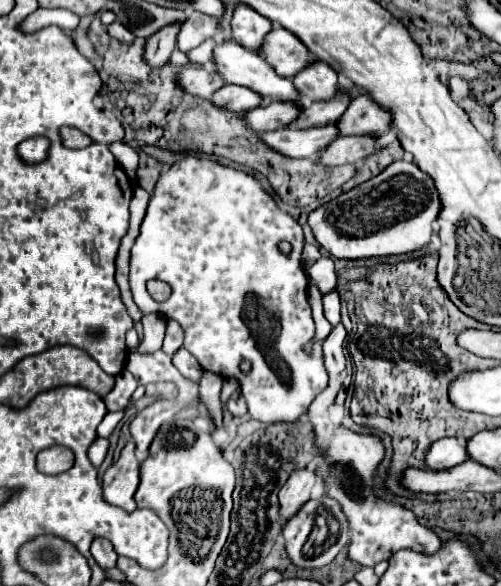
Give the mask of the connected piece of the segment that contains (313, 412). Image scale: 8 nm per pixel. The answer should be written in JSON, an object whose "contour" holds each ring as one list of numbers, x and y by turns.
{"contour":[[337,324,323,342,323,358,329,374,329,384,309,406,309,420,315,432,315,448,321,454,321,462,313,470,317,474,317,480,329,488,329,498,341,504,343,514,351,524,349,558,353,562,361,566,375,566,377,562,387,560,401,548,415,548,431,554,441,544,439,536,433,530,421,526,411,510,405,510,401,504,383,500,373,492,377,468,385,458,383,440,377,434,357,434,341,424,331,422,329,418,329,406,335,402,341,390,341,374,345,370,345,354,343,354,345,334,347,332,343,324]]}

